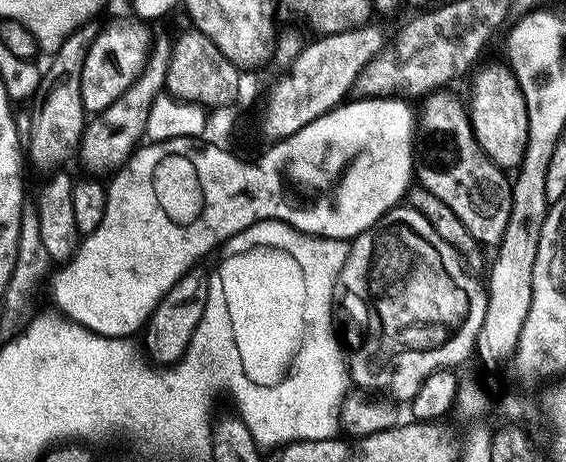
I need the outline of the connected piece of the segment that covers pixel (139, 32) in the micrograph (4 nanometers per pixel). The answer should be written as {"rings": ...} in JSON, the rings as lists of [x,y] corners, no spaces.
{"rings":[[[129,17],[103,25],[96,40],[90,45],[82,73],[82,103],[87,115],[93,116],[108,108],[108,104],[119,98],[142,75],[142,69],[146,67],[146,59],[150,57],[152,49],[150,30],[146,27],[149,25],[137,17]]]}

